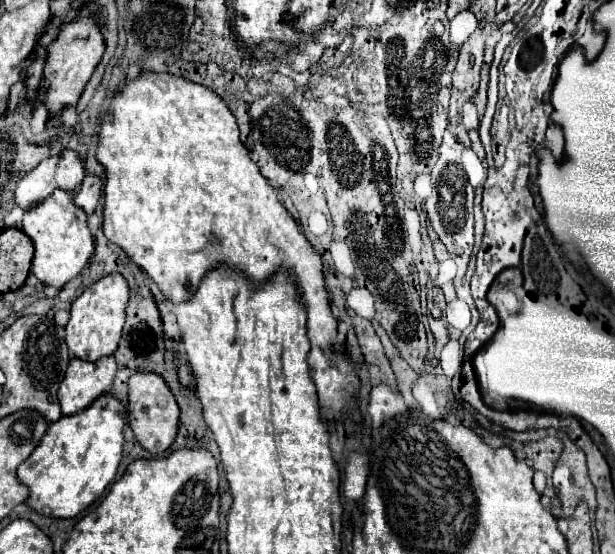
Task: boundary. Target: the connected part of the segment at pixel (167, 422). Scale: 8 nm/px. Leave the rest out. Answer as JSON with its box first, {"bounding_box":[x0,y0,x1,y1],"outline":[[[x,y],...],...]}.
{"bounding_box":[127,372,179,454],"outline":[[[135,372],[129,378],[127,420],[129,420],[129,426],[131,426],[137,442],[151,454],[161,454],[173,444],[175,434],[177,434],[177,424],[179,424],[179,406],[161,376]]]}

